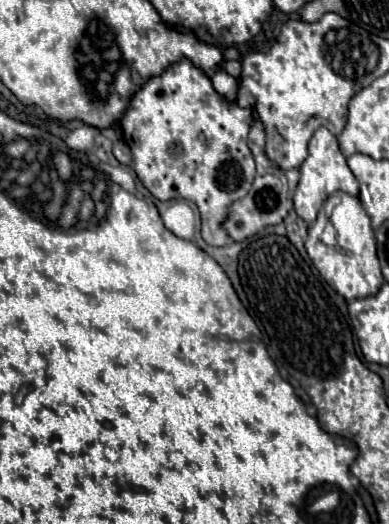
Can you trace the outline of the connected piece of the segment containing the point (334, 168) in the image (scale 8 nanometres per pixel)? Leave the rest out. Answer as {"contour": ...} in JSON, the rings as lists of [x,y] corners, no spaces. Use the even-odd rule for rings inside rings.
{"contour":[[[321,126],[313,138],[309,140],[309,156],[307,160],[301,164],[301,178],[293,196],[295,202],[295,212],[305,220],[305,222],[315,222],[323,202],[333,194],[333,192],[347,192],[351,196],[357,196],[357,180],[353,176],[353,172],[349,172],[349,166],[345,162],[345,156],[339,150],[339,142],[337,138],[325,128]]]}

